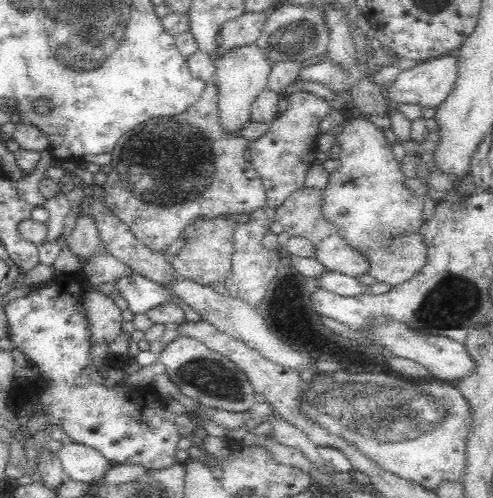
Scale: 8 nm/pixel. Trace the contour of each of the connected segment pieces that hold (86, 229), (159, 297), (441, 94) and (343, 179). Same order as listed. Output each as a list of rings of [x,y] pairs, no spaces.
[[[78,213],[77,223],[71,234],[67,237],[67,247],[81,258],[90,259],[100,251],[101,240],[93,216]]]
[[[138,273],[121,276],[114,284],[116,296],[128,302],[128,310],[145,313],[148,309],[162,303],[174,303],[176,293],[171,289],[160,287],[158,283]]]
[[[453,53],[427,59],[414,68],[408,68],[408,70],[400,70],[395,80],[389,82],[385,90],[391,108],[400,104],[418,104],[422,109],[440,106],[456,82],[456,69],[457,56]]]
[[[357,113],[339,133],[332,135],[320,134],[317,152],[327,152],[333,144],[341,146],[339,154],[340,167],[329,174],[329,182],[323,188],[323,217],[330,220],[343,233],[343,238],[350,240],[355,248],[359,248],[364,256],[367,256],[368,274],[375,277],[377,282],[384,282],[388,286],[396,287],[406,280],[410,280],[414,274],[420,272],[426,264],[426,246],[421,236],[423,228],[422,210],[424,202],[421,197],[416,197],[406,187],[405,176],[400,170],[398,159],[393,154],[388,139],[384,136],[382,129],[368,121]]]

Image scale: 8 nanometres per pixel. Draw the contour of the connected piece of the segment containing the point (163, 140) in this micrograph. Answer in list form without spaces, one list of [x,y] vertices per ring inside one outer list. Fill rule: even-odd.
[[[214,80],[205,83],[200,98],[188,110],[174,116],[145,120],[125,132],[112,149],[112,170],[102,185],[106,192],[104,202],[133,235],[154,252],[164,253],[192,220],[202,216],[224,217],[229,213],[250,215],[267,204],[262,179],[251,161],[244,159],[248,139],[242,135],[224,134],[220,127],[218,95],[219,87]]]

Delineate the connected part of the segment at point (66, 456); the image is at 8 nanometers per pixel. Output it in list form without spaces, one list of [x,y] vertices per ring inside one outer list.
[[[68,444],[56,452],[68,479],[76,482],[94,482],[103,479],[116,464],[108,461],[95,448],[84,444]]]

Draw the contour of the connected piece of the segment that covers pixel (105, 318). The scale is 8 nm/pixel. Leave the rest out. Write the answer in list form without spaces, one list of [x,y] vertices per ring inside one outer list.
[[[100,291],[84,293],[84,310],[87,324],[91,324],[92,342],[113,342],[121,332],[121,312],[111,297]]]

